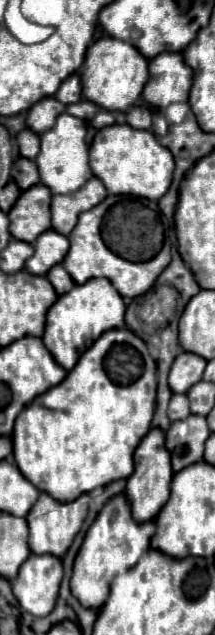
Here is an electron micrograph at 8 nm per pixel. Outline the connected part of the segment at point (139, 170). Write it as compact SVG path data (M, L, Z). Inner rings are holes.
M127 123L109 125L95 133L89 147L89 163L95 177L103 181L111 195L135 195L145 199L161 199L173 175L173 155L167 147L159 145L151 131L127 127Z

